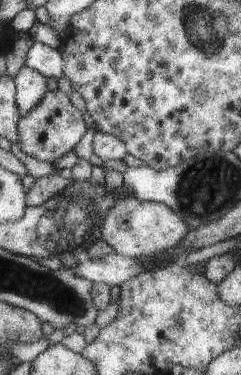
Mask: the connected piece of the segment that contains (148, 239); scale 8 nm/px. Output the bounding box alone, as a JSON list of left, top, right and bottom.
[100,170,190,258]

